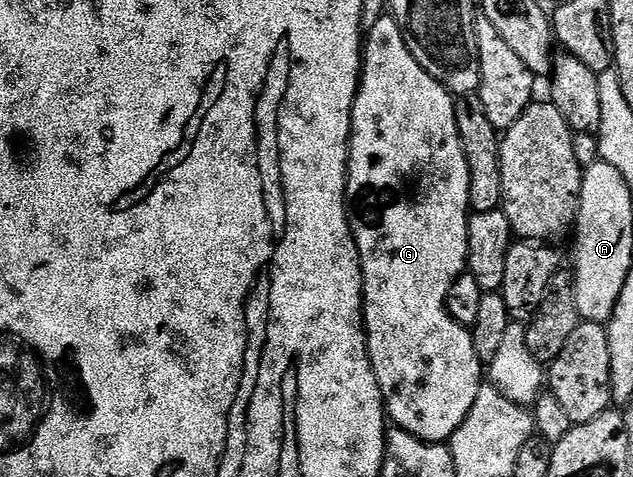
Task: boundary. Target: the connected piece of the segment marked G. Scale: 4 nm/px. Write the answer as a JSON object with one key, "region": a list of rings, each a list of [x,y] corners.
{"region":[[[381,16],[375,24],[367,27],[366,37],[362,42],[362,73],[360,89],[356,92],[352,109],[352,140],[348,144],[348,220],[352,224],[352,235],[360,253],[362,276],[364,277],[364,332],[368,336],[368,355],[374,376],[378,380],[378,388],[384,397],[384,409],[387,417],[392,418],[399,429],[424,442],[447,443],[452,434],[466,420],[470,408],[474,408],[474,400],[478,400],[478,392],[482,385],[482,364],[478,360],[478,352],[474,352],[474,340],[471,329],[458,324],[448,311],[448,293],[461,274],[465,273],[468,264],[468,220],[470,211],[470,172],[466,164],[466,156],[462,152],[462,140],[458,136],[456,123],[456,104],[453,95],[446,87],[438,84],[414,56],[410,56],[410,48],[406,48],[406,40],[402,40],[402,32],[395,18]]]}

